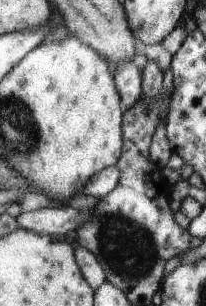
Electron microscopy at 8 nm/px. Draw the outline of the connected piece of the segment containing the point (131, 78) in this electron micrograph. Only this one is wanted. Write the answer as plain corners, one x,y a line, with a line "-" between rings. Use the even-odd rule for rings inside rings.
124,59
116,66
118,95
122,98
123,111
130,111
136,103
141,101
141,71
134,64
133,59

